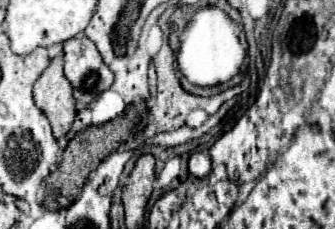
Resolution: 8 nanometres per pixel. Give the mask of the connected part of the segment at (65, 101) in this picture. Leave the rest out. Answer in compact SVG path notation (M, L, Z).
M60 51L52 57L50 65L42 71L38 81L34 83L34 103L50 119L56 139L60 139L70 131L72 121L76 117L72 83L66 79L62 65L64 65L64 53Z

